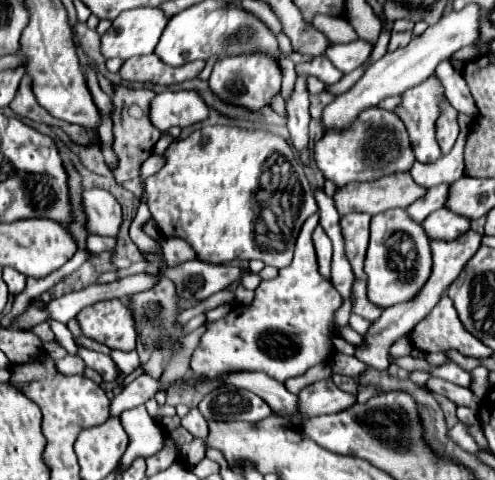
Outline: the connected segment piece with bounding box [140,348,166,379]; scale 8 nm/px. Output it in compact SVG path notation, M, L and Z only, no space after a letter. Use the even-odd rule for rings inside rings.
M155 349L152 352L152 359L148 362L142 363L140 368L144 370L146 374L158 379L163 371L163 363L166 363L166 355L163 354L161 349Z

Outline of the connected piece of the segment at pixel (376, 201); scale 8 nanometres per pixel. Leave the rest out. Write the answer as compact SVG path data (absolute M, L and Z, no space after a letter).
M401 172L401 174L389 174L383 176L381 180L373 180L373 182L353 182L353 184L345 184L339 186L333 194L337 212L341 216L351 214L351 212L365 212L365 214L379 214L391 208L407 208L409 204L413 204L415 200L419 200L421 196L425 196L425 188L417 186L411 178L409 172Z

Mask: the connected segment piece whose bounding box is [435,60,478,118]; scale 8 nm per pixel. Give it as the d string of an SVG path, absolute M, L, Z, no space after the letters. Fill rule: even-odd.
M443 60L437 70L435 70L435 76L443 82L445 86L445 96L449 100L449 104L471 118L475 118L478 115L478 108L475 100L465 82L465 78L461 76L461 72L457 72L449 60Z

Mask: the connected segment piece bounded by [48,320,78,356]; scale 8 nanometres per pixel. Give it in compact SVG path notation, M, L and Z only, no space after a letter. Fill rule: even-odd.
M48 320L48 323L51 326L58 343L66 349L69 355L78 356L78 347L73 340L73 335L68 330L66 325L55 320Z

